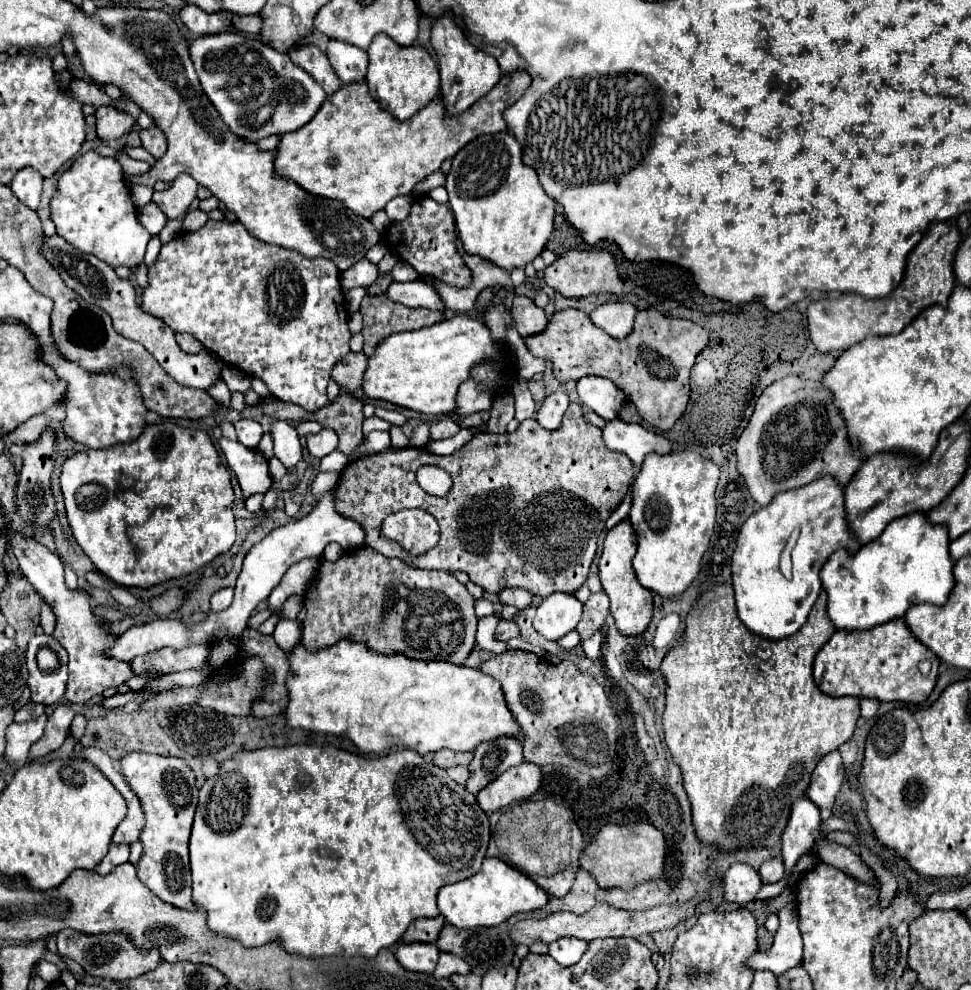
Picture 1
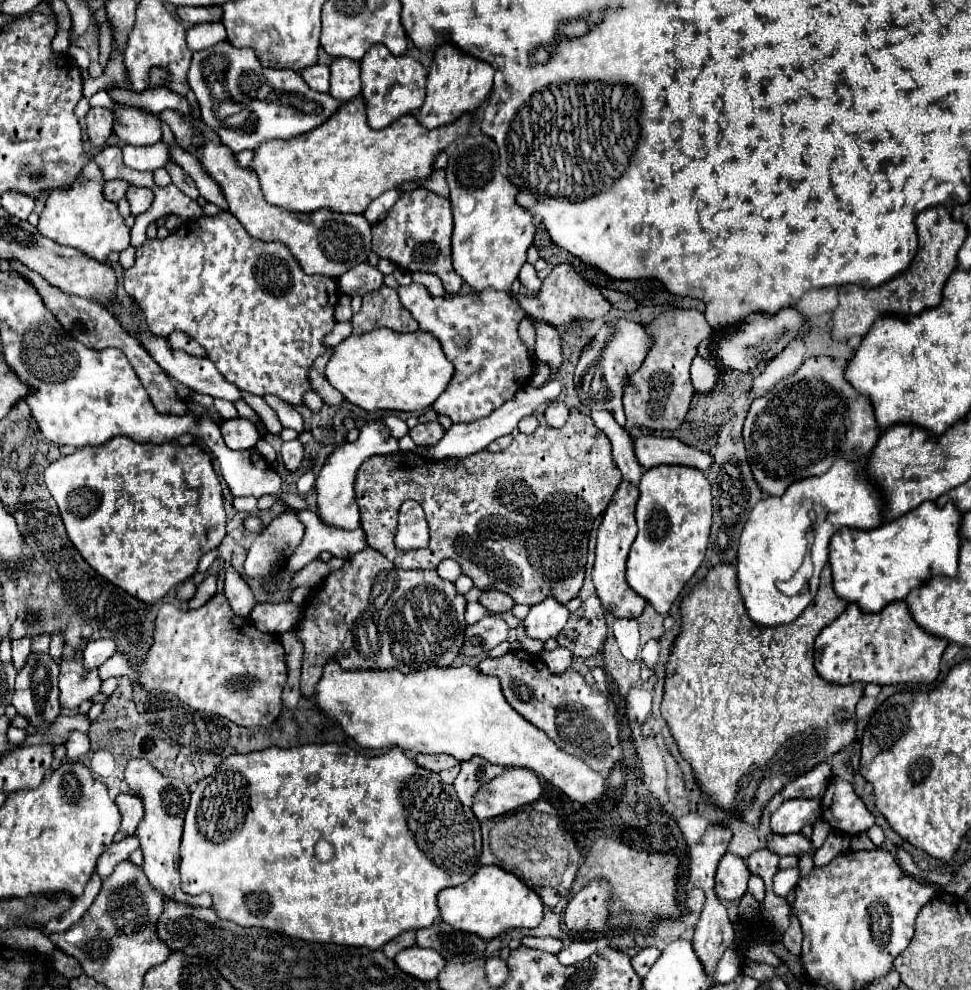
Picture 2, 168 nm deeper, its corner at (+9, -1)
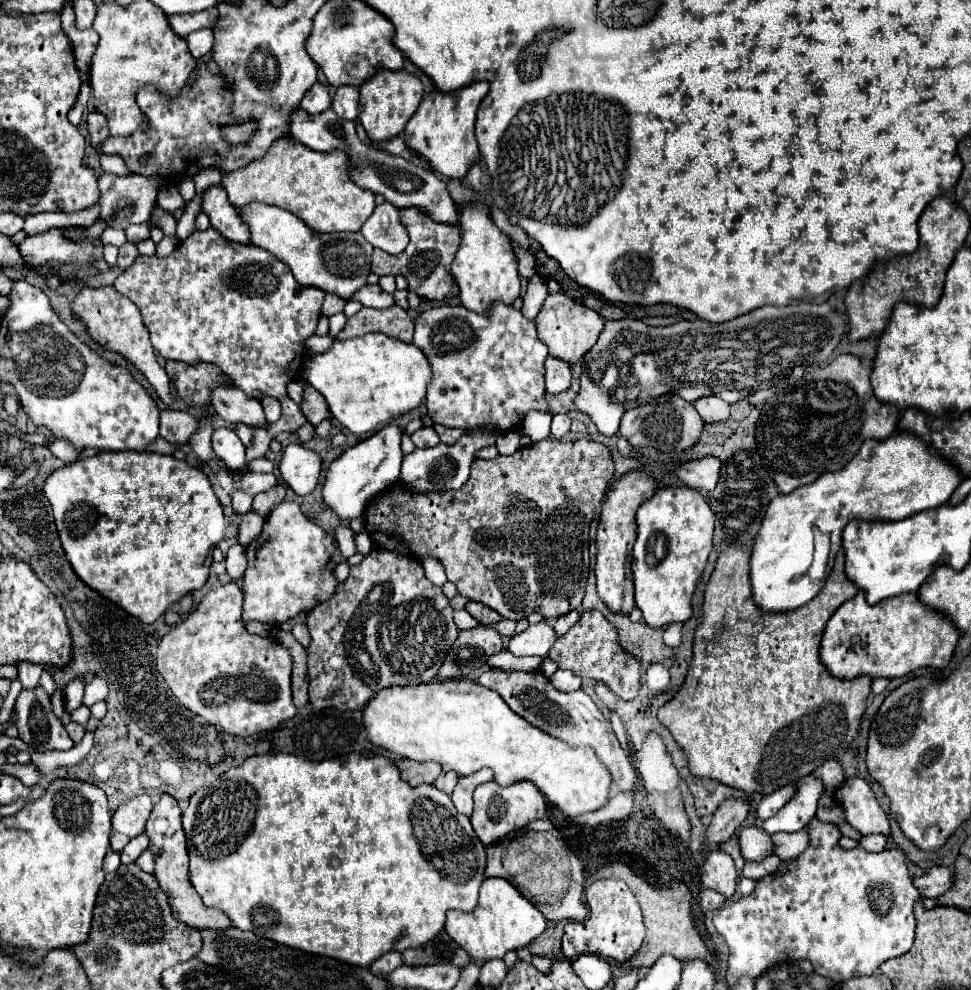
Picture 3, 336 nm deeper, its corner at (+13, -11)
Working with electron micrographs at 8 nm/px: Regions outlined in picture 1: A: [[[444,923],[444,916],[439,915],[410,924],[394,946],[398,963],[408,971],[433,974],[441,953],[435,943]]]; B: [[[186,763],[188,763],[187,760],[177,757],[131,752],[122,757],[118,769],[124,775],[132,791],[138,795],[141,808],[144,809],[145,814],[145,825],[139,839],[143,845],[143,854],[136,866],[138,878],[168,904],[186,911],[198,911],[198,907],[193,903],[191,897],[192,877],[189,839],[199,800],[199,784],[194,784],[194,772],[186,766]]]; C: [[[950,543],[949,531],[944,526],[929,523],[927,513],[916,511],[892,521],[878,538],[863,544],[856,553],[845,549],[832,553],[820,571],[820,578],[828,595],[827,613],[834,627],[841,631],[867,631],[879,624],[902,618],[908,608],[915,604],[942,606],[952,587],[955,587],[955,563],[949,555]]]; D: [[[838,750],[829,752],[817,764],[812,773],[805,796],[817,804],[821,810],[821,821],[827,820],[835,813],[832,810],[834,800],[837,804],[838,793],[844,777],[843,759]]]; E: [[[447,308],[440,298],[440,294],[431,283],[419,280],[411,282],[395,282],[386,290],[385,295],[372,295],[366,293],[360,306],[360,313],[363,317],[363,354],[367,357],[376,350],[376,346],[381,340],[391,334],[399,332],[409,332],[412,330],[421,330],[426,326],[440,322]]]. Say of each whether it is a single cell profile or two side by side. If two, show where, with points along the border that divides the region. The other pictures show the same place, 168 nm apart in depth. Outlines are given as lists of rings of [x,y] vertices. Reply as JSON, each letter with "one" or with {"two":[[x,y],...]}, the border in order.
{"A":{"two":[[434,943],[414,941],[397,945]]},"B":"one","C":"one","D":"one","E":{"two":[[385,295],[409,307],[424,307],[436,310],[442,314]]}}

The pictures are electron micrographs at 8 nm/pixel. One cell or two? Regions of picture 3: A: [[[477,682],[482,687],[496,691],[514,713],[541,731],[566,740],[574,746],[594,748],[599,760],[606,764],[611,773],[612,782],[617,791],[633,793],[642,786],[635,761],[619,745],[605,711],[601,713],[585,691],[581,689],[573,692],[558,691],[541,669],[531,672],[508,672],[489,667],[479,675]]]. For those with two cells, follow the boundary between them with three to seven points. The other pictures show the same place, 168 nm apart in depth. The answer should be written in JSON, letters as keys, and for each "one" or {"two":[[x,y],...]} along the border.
{"A":"one"}

